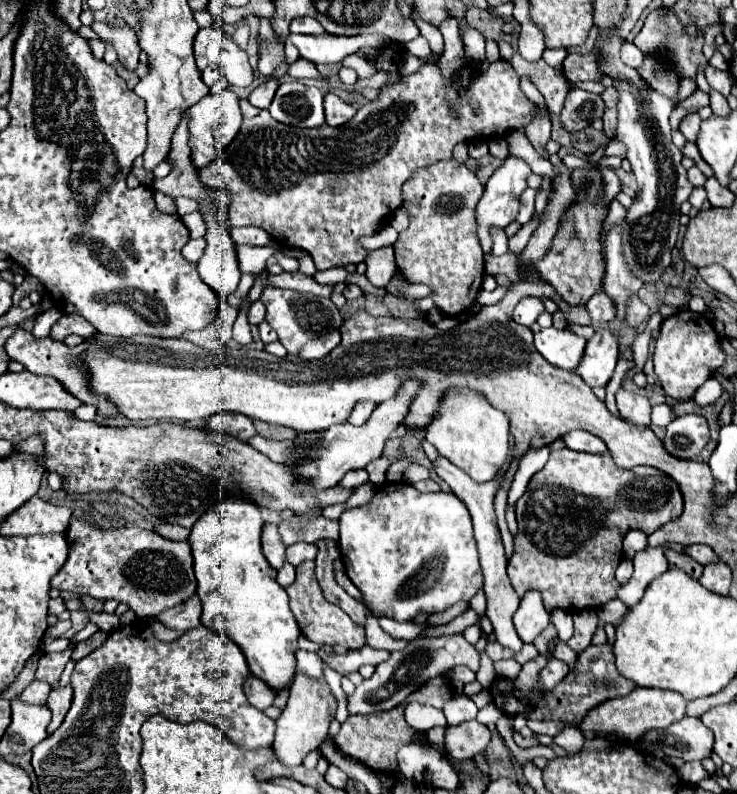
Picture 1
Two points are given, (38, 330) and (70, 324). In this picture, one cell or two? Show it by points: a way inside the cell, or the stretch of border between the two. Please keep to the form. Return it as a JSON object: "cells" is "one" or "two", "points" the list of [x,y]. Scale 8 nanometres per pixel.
{"cells":"two","points":[[50,338],[50,334],[52,328],[54,327],[54,324],[64,314]]}

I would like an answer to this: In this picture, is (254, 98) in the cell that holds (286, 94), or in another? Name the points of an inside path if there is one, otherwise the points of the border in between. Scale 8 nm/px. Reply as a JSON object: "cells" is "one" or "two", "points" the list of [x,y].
{"cells":"two","points":[[268,109],[269,105],[272,103],[275,93],[277,92],[277,89],[279,88],[281,80]]}

